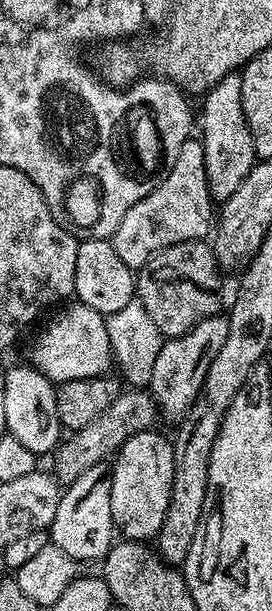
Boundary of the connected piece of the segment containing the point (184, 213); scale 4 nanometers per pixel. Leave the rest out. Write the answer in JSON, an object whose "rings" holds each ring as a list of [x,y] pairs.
{"rings":[[[200,140],[185,141],[183,147],[179,147],[179,159],[175,159],[163,183],[137,199],[122,215],[117,230],[111,234],[115,251],[119,251],[119,259],[123,259],[129,269],[140,271],[149,262],[149,258],[175,243],[208,238],[215,221],[215,201],[207,183],[205,152]]]}

